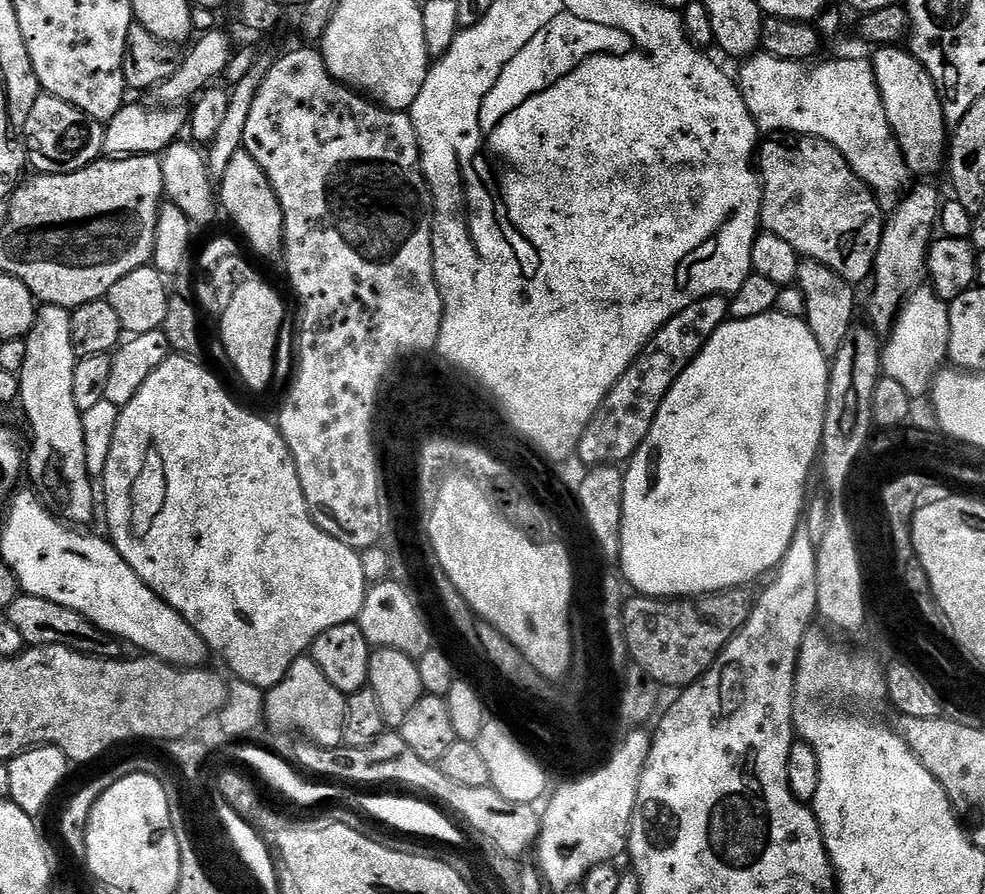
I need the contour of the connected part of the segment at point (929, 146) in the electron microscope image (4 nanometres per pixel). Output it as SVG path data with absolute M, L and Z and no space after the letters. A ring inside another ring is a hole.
M903 47L876 48L874 54L876 57L871 57L870 63L882 106L909 173L938 171L940 163L943 165L946 160L946 141L950 136L950 128L944 123L942 102L930 74L912 57L911 51Z

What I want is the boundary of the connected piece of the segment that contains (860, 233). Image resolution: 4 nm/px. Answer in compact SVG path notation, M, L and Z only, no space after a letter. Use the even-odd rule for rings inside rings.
M784 134L779 138L768 138L768 140L759 145L758 148L758 175L762 185L762 191L759 193L760 198L760 223L763 231L773 232L778 238L782 238L786 242L790 242L790 246L794 246L794 250L804 260L817 260L826 266L830 266L830 270L834 270L834 274L838 274L847 284L860 286L860 283L867 281L873 275L876 267L876 255L880 249L880 239L884 233L884 225L886 223L886 212L880 209L881 201L875 192L856 176L856 171L848 165L846 158L837 150L830 142L819 140L817 136L797 136L795 134Z

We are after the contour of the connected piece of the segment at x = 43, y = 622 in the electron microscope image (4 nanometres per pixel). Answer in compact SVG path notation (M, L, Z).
M21 594L6 610L7 619L22 633L25 645L33 648L62 646L84 656L95 656L102 660L118 660L125 655L126 648L115 636L107 636L98 626L91 624L82 614L58 606L46 598L34 598Z

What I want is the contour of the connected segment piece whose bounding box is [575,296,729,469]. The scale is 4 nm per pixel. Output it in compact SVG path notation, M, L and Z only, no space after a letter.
M707 296L674 314L670 322L655 332L647 346L640 351L640 357L608 391L608 397L600 403L600 408L586 426L575 451L585 469L600 468L604 464L620 466L632 459L642 446L646 434L650 434L654 418L666 394L674 386L676 377L691 366L692 359L728 319L728 300Z

